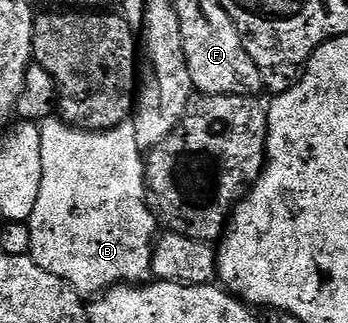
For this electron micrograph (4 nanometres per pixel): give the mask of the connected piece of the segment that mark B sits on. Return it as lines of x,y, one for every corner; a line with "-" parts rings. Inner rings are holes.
51,115
40,126
42,178
35,209
28,220
29,256
40,267
57,277
63,277
86,295
98,295
123,283
145,282
152,273
150,257
154,254
154,243
160,226
153,211
146,206
146,164
144,153
138,150
140,142
133,124
121,123
111,129
91,131

